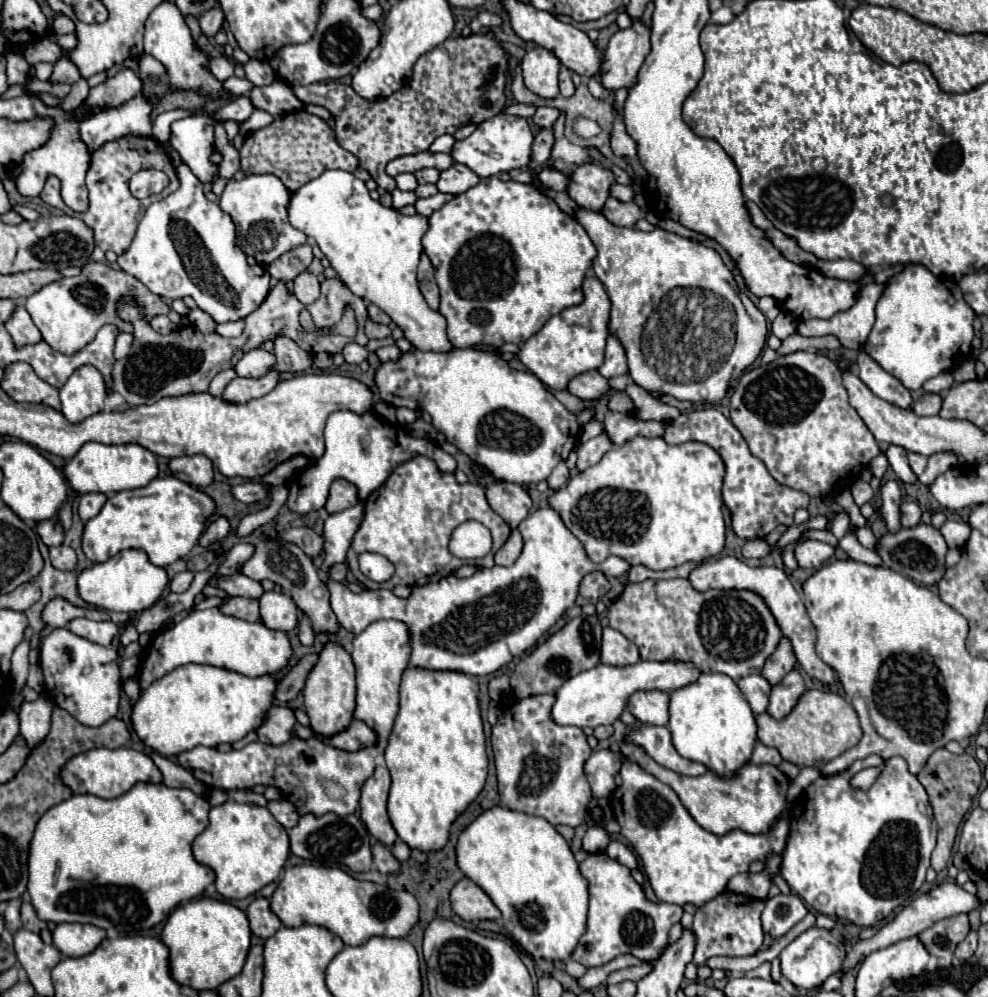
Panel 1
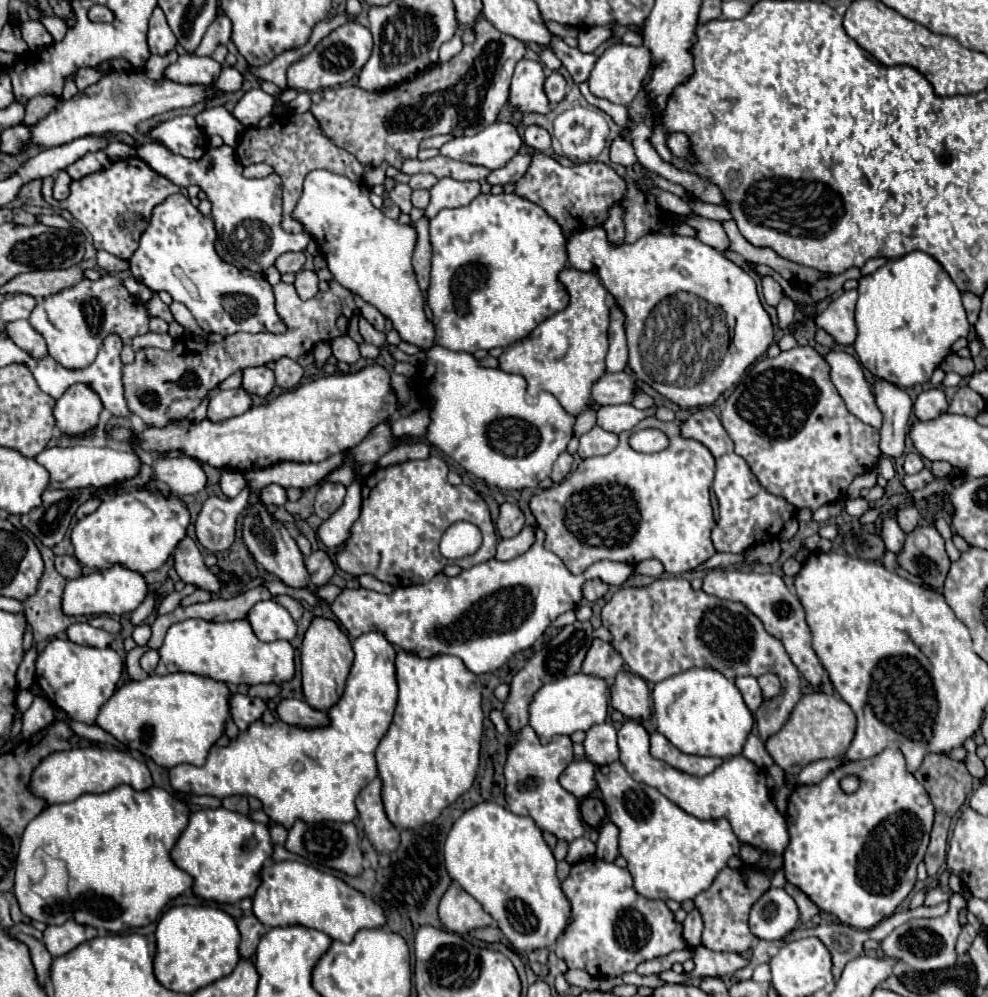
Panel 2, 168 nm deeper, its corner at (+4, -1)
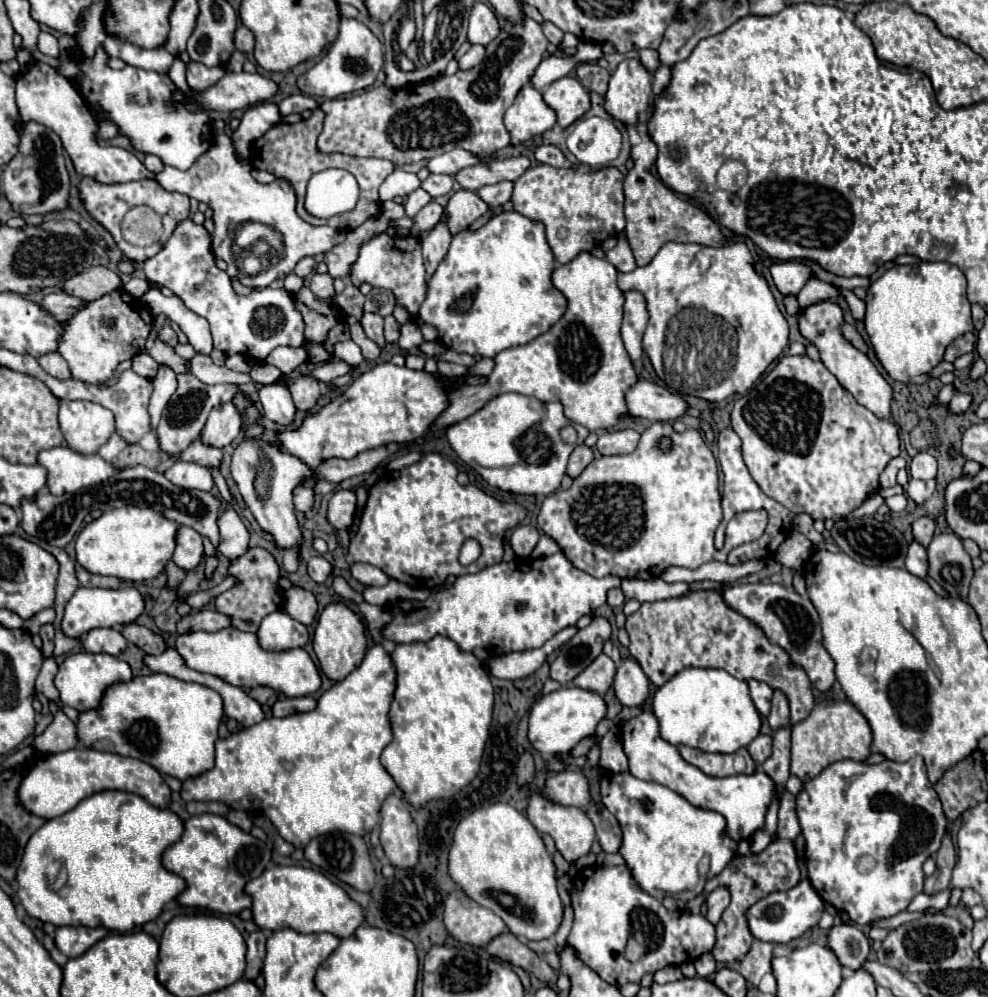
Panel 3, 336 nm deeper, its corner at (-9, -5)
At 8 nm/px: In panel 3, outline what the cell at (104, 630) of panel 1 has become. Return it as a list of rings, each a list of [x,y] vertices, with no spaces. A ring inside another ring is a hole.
[[[93,628],[81,638],[81,644],[87,652],[105,652],[111,656],[119,656],[125,650],[127,640],[117,628]]]

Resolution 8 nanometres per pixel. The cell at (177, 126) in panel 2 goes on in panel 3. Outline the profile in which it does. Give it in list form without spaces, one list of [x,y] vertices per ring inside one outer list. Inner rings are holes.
[[[97,48],[95,58],[81,60],[83,74],[77,78],[79,94],[99,110],[105,118],[113,120],[121,134],[131,138],[131,144],[145,152],[155,154],[167,166],[175,166],[179,170],[187,170],[201,154],[205,154],[213,142],[211,120],[205,110],[189,112],[183,104],[171,104],[169,96],[175,90],[175,84],[167,74],[125,66],[123,70],[113,70],[107,66],[107,54],[103,48]],[[81,80],[91,80],[89,88]]]

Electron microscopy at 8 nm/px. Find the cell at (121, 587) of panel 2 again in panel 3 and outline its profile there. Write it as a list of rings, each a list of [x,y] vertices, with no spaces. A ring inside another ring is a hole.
[[[77,588],[73,598],[65,606],[63,616],[63,632],[67,636],[83,636],[91,628],[111,628],[115,624],[129,624],[135,622],[139,614],[145,610],[145,596],[135,588]]]

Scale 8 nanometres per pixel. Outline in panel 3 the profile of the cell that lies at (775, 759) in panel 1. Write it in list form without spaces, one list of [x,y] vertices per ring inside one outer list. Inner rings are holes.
[[[759,734],[749,746],[747,746],[751,758],[757,762],[757,764],[763,764],[769,756],[771,756],[771,736],[763,736]]]

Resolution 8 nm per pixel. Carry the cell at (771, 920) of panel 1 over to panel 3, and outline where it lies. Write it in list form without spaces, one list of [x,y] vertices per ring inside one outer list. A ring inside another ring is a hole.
[[[805,879],[791,890],[773,892],[773,894],[761,898],[759,902],[755,902],[747,912],[747,920],[749,920],[751,934],[757,940],[773,942],[773,944],[787,944],[799,936],[803,936],[809,928],[813,928],[819,922],[823,911],[824,902],[821,900],[821,896],[815,892],[810,881]]]

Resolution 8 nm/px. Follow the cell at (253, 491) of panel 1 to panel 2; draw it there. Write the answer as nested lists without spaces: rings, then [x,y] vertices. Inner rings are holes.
[[[270,484],[260,492],[260,498],[264,504],[274,504],[274,506],[282,506],[286,504],[288,496],[286,496],[286,488],[278,486],[278,484]]]

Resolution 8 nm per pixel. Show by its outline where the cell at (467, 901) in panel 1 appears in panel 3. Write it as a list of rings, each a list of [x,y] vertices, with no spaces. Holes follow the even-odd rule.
[[[461,888],[447,898],[443,922],[455,940],[473,946],[485,946],[495,936],[507,932],[507,926],[495,912],[479,906]]]

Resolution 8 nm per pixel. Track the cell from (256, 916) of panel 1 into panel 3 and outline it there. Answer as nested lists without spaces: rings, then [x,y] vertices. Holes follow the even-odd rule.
[[[255,930],[247,936],[247,968],[245,968],[247,980],[255,980],[261,974],[265,944],[267,944],[267,936],[263,934],[263,930]]]

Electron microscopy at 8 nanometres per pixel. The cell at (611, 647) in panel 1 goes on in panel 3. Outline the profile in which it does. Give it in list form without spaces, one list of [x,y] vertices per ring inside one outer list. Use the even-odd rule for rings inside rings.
[[[599,654],[597,660],[593,660],[577,678],[575,684],[579,688],[587,688],[599,694],[605,694],[615,680],[615,672],[617,672],[617,664],[607,656],[607,654]]]

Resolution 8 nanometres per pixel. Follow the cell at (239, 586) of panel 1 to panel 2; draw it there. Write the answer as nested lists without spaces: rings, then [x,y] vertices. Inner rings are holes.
[[[190,536],[182,538],[182,544],[174,548],[174,570],[182,582],[194,584],[202,590],[218,592],[222,588],[222,582],[204,566],[202,554]]]

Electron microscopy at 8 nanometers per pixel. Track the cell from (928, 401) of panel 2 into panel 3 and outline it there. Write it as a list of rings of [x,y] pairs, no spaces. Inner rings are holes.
[[[955,394],[953,400],[949,402],[949,410],[953,414],[963,414],[969,408],[969,404],[971,404],[971,398],[967,394]]]

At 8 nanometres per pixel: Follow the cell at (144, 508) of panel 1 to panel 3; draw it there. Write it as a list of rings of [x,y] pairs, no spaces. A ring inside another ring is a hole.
[[[123,506],[103,512],[97,520],[89,522],[75,540],[77,562],[89,572],[101,576],[115,576],[119,580],[143,582],[157,578],[167,562],[173,558],[177,544],[179,524],[153,508]]]

